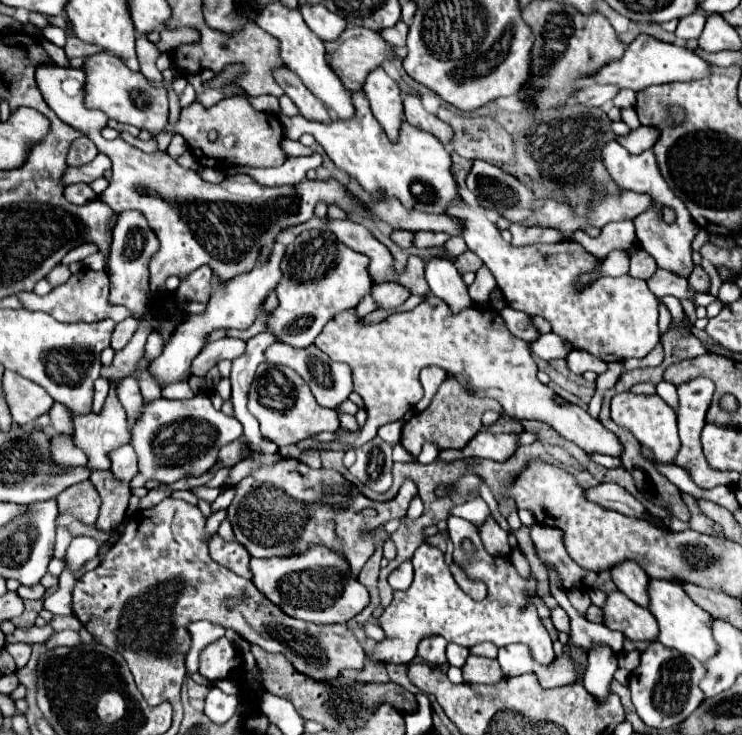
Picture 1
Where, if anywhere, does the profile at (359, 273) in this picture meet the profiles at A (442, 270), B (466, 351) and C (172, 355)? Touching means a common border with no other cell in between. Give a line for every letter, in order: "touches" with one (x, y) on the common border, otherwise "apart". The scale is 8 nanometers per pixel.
A: apart
B: touches (330, 319)
C: touches (280, 269)

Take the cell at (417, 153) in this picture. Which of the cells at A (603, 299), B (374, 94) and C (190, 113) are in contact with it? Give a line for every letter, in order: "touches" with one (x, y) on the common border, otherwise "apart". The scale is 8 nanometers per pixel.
A: touches (449, 202)
B: touches (379, 122)
C: touches (281, 126)

